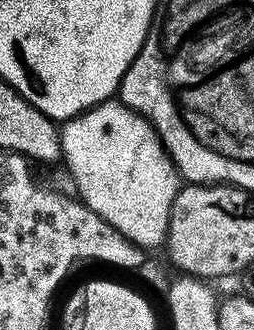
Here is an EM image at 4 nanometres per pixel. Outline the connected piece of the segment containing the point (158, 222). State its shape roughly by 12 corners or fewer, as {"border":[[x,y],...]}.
{"border":[[121,101],[65,120],[82,202],[143,249],[166,242],[180,176]]}

